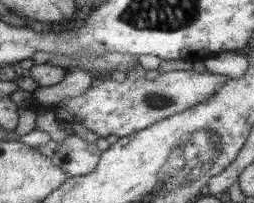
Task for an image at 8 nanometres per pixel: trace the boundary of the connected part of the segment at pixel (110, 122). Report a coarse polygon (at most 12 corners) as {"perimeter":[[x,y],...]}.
{"perimeter":[[193,69],[93,80],[43,106],[121,138],[208,100],[227,80]]}

